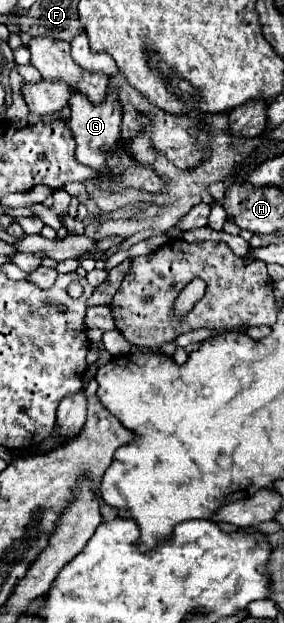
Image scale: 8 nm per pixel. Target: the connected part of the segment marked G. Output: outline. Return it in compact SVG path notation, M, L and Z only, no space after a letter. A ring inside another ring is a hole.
M111 88L99 104L93 104L83 92L71 90L69 106L71 106L69 126L71 126L71 130L75 134L75 142L77 142L77 150L75 150L77 160L81 164L91 166L95 172L105 172L105 168L107 168L105 162L111 156L111 150L117 146L117 138L121 132L121 102L117 98L117 90Z

